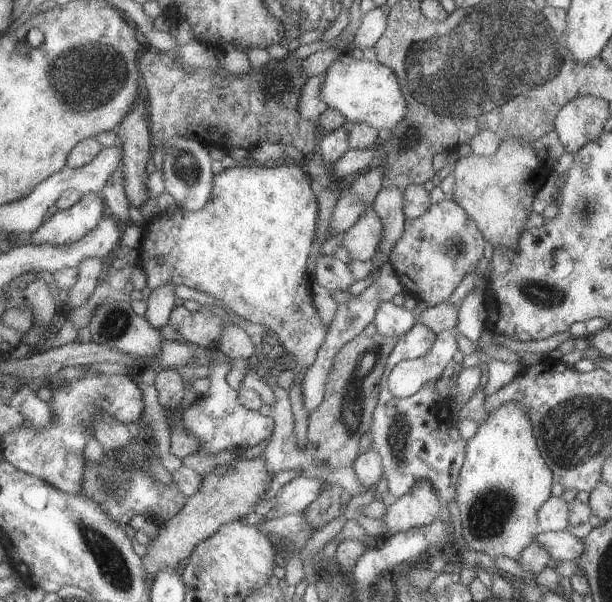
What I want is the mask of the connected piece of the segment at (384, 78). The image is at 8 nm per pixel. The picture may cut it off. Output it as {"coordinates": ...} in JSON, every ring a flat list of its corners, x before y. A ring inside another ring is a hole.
{"coordinates":[[349,51,340,53,324,71,318,95,328,108,340,113,347,124,367,123,378,130,389,130,404,115,406,106,394,72,379,62,356,60]]}

